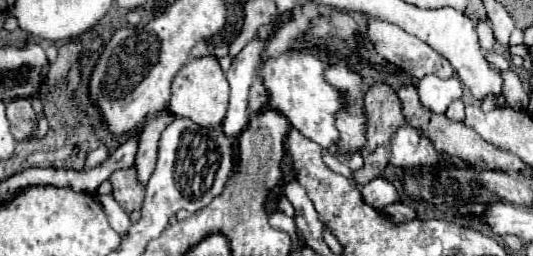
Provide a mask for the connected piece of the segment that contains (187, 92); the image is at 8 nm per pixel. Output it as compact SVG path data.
M209 54L201 58L191 58L175 76L171 86L171 100L169 110L177 116L191 118L203 128L215 128L223 120L223 114L227 110L227 98L229 98L229 84L225 78L225 72L219 66L219 60Z

